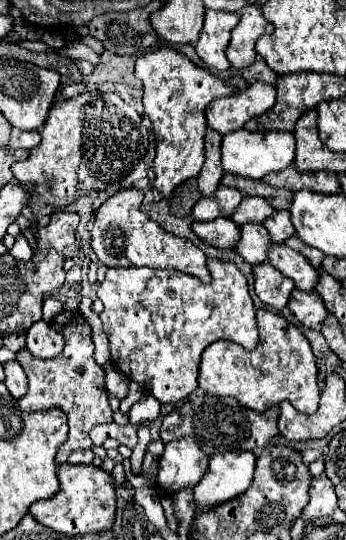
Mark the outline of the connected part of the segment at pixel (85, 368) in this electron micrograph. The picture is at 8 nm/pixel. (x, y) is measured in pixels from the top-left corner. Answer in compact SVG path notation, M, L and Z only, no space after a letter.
M62 311L54 317L54 329L64 335L64 349L52 359L36 359L28 349L16 353L16 361L22 363L28 375L28 391L18 401L22 411L40 411L58 407L68 415L68 439L56 453L56 463L66 463L72 451L92 449L90 429L98 423L112 423L112 411L108 407L108 393L104 387L104 369L94 359L92 329L78 311Z

